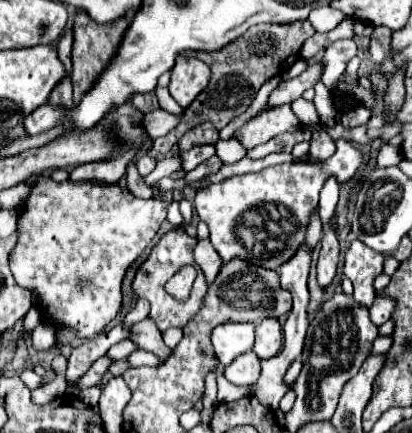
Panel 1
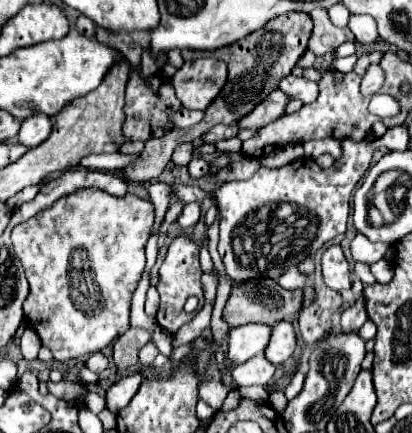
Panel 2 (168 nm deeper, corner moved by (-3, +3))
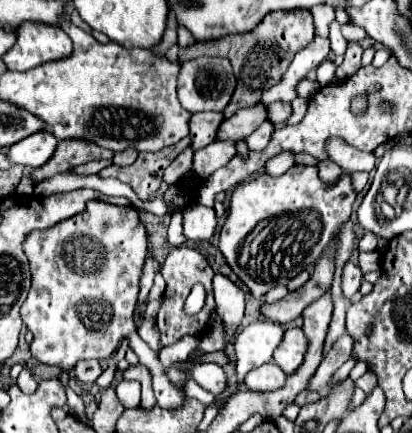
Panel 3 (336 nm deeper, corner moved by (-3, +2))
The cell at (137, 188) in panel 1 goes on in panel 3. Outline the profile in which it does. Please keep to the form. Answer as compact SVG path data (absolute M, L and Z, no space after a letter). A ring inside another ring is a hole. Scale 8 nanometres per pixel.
M59 141L51 161L47 161L43 169L33 169L33 179L37 183L51 175L65 173L75 165L81 165L93 159L111 159L111 157L113 153L109 149L99 149L97 145L91 145L87 141Z

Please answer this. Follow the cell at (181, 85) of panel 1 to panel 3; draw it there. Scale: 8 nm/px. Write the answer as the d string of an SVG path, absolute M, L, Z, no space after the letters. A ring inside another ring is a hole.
M199 57L187 63L181 63L179 71L179 83L177 83L177 93L181 105L191 111L223 111L235 91L235 75L231 69L231 63L223 57Z

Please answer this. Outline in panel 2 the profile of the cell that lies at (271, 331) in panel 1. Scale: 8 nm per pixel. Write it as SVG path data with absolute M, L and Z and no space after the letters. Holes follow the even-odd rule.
M281 320L271 330L271 340L265 348L265 358L273 364L283 364L295 350L295 330L293 324Z

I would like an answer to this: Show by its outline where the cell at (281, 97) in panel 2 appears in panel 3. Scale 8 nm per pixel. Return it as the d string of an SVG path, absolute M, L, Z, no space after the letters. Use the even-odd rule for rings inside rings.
M263 105L251 109L241 109L233 117L225 119L217 129L217 141L241 141L249 137L263 121L267 121L267 111Z

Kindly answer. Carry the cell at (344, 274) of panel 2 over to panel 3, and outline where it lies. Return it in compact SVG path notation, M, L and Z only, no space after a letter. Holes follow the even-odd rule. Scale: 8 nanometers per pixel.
M347 263L343 271L343 293L347 299L351 299L359 291L361 281L363 281L363 271L357 265Z

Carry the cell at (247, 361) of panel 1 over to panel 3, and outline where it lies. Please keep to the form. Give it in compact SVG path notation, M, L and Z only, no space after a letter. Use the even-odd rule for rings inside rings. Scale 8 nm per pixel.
M269 361L267 365L247 373L245 385L251 391L275 391L285 385L285 379L287 379L287 375L281 371L281 367L273 361Z

